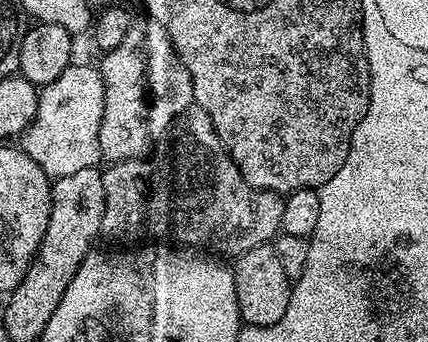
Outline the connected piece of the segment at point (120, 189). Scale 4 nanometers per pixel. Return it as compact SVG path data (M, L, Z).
M191 105L184 113L180 113L148 157L114 161L107 167L110 168L102 171L102 235L114 242L111 244L173 241L219 257L237 257L248 249L269 244L282 230L283 196L277 191L261 191L244 181L240 169L234 164L234 158L226 152L222 138L216 133L212 117L208 117L208 113L204 113L200 106Z

